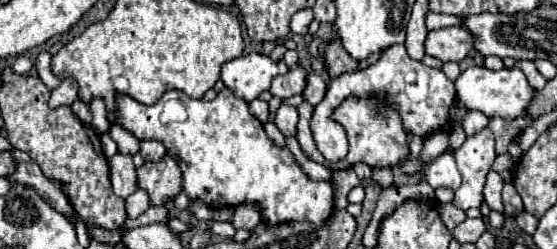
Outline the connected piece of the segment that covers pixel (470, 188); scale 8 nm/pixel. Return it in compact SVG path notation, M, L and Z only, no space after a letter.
M489 127L479 131L473 137L467 137L465 143L453 153L459 173L463 177L461 187L455 191L453 203L467 211L471 207L481 207L483 203L483 185L485 177L495 161L495 135Z

